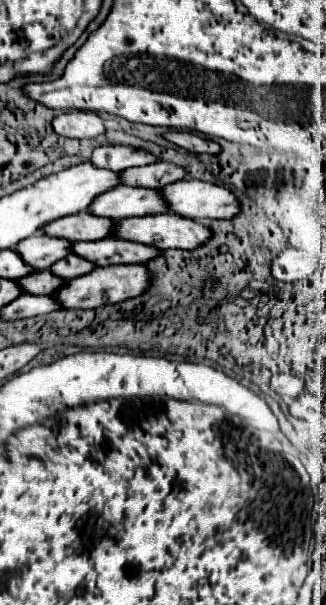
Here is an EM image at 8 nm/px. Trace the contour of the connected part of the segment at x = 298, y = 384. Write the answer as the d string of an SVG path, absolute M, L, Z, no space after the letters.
M274 375L270 387L272 387L280 397L294 399L294 397L298 397L298 395L302 393L304 381L298 379L298 377L294 377L294 375Z

